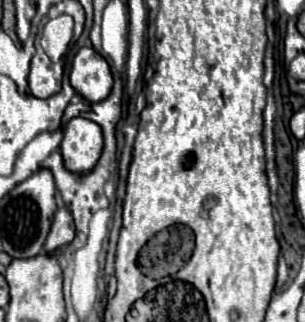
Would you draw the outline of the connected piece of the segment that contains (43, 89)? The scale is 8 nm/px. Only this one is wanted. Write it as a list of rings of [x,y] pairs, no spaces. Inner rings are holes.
[[[36,42],[36,54],[30,64],[30,92],[36,98],[48,98],[56,92],[60,92],[60,82],[62,82],[62,64],[54,64],[42,50],[40,42]]]

